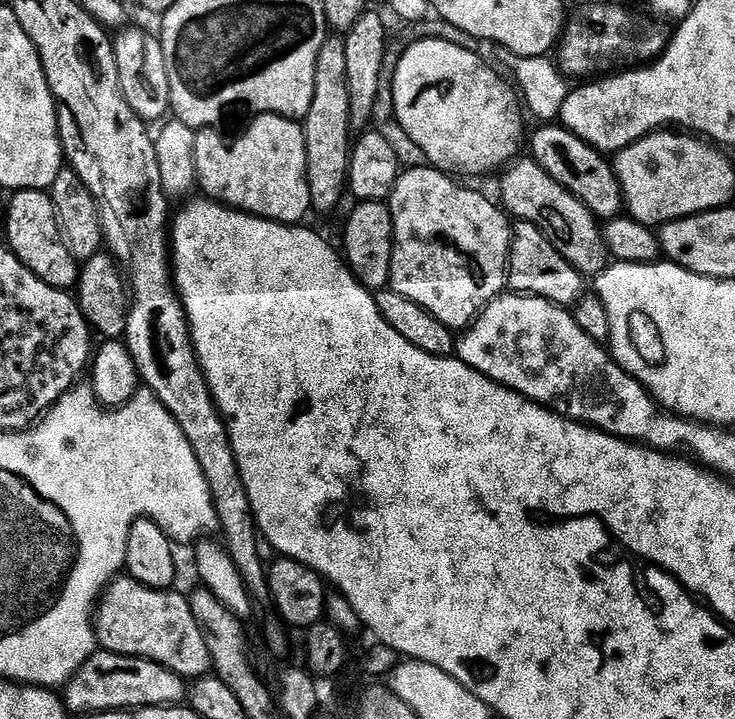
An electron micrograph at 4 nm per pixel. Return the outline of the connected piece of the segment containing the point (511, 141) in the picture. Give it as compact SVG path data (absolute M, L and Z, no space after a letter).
M420 38L417 41L405 50L404 57L397 62L390 91L396 107L395 120L425 151L428 164L445 174L460 177L484 176L495 168L503 169L509 162L515 161L520 143L526 140L525 113L510 84L508 89L507 82L482 57L475 56L471 47L438 39Z

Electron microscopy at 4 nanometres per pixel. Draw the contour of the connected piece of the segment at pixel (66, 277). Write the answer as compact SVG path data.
M20 190L8 204L8 237L6 243L12 253L42 282L55 288L72 290L80 278L78 261L64 245L64 235L56 221L56 211L51 195L44 190Z

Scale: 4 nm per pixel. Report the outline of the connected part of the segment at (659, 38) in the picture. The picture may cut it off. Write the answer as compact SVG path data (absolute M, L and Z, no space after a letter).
M588 4L580 8L576 13L567 17L563 33L558 41L558 64L569 77L588 76L584 78L596 78L601 74L611 73L619 69L623 60L640 60L636 62L648 62L659 57L666 47L666 36L663 36L656 28L643 28L632 21L632 16L624 8L616 4Z

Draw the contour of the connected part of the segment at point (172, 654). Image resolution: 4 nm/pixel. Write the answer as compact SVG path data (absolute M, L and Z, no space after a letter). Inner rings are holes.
M127 574L113 579L112 583L100 592L94 608L97 645L105 652L113 652L119 656L137 656L161 664L163 668L168 668L185 678L209 675L212 672L212 659L206 646L204 631L194 618L192 607L188 604L188 596L176 591L148 588Z

